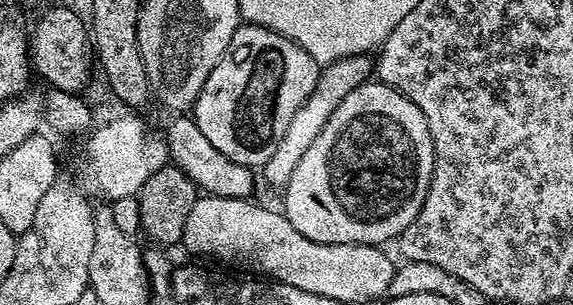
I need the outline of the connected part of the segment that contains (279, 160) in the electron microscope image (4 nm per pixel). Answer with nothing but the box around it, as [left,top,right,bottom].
[263,54,370,186]

